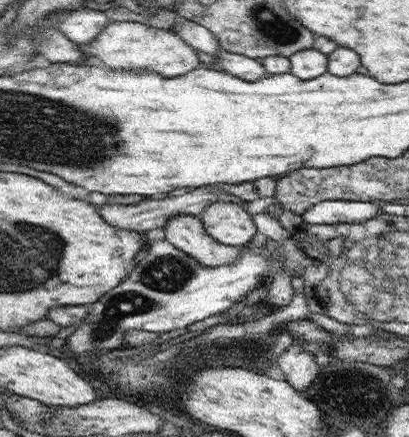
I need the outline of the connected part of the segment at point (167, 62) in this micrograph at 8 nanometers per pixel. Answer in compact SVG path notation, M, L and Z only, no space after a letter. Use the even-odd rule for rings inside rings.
M110 22L94 42L82 44L86 60L81 64L104 64L110 68L128 69L130 71L154 71L170 78L187 74L202 65L198 51L192 48L182 36L171 29L151 28L138 22Z

